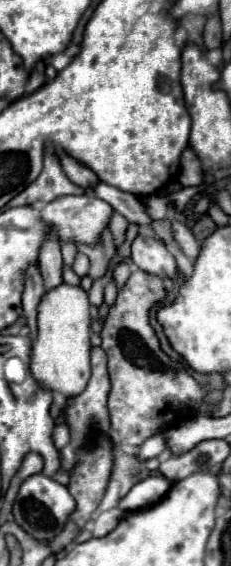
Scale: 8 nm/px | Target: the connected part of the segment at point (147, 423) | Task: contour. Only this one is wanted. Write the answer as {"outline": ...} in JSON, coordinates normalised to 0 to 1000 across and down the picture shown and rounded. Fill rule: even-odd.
{"outline":[[[602,473],[576,477],[567,491],[550,495],[541,509],[515,512],[506,534],[498,541],[481,541],[472,558],[455,565],[446,587],[437,587],[437,615],[455,618],[463,633],[472,633],[472,664],[481,664],[481,693],[472,693],[472,735],[481,735],[481,763],[489,770],[506,770],[506,777],[524,784],[619,784],[636,774],[723,760],[749,753],[749,746],[766,749],[775,739],[792,739],[818,724],[810,724],[810,710],[861,710],[853,731],[879,735],[913,735],[905,731],[905,717],[922,717],[922,710],[896,710],[896,682],[861,678],[844,668],[827,668],[827,661],[775,643],[749,640],[688,608],[688,597],[645,569],[645,548],[654,541],[680,541],[688,534],[706,534],[723,523],[706,498]]]}

